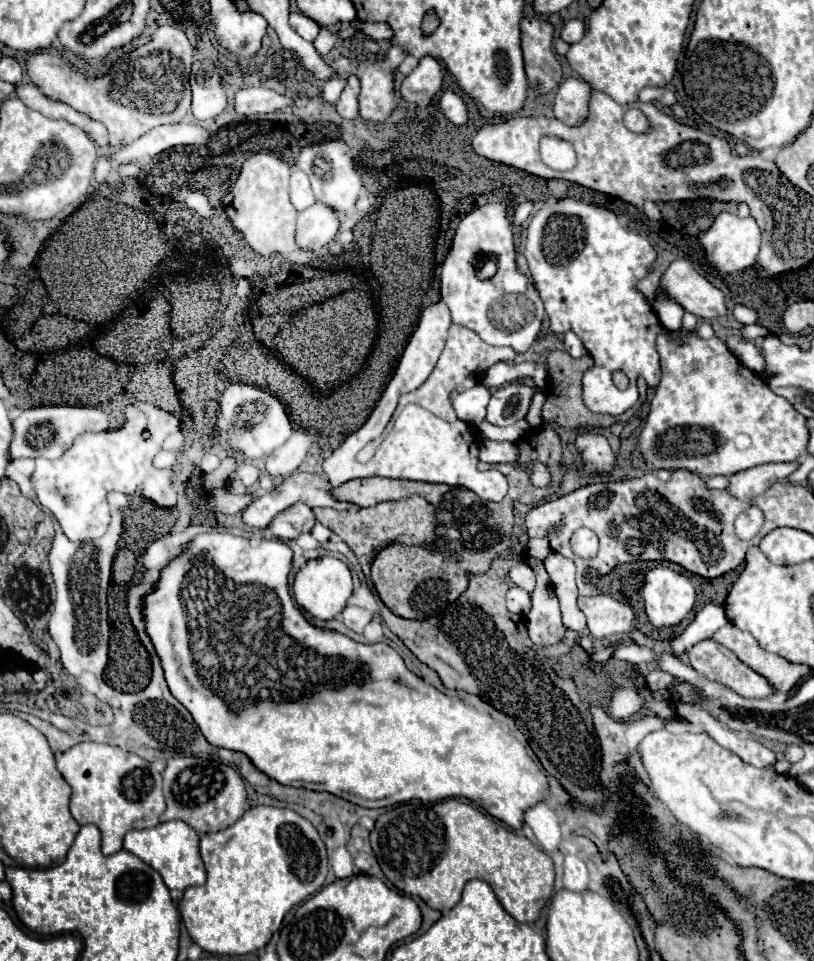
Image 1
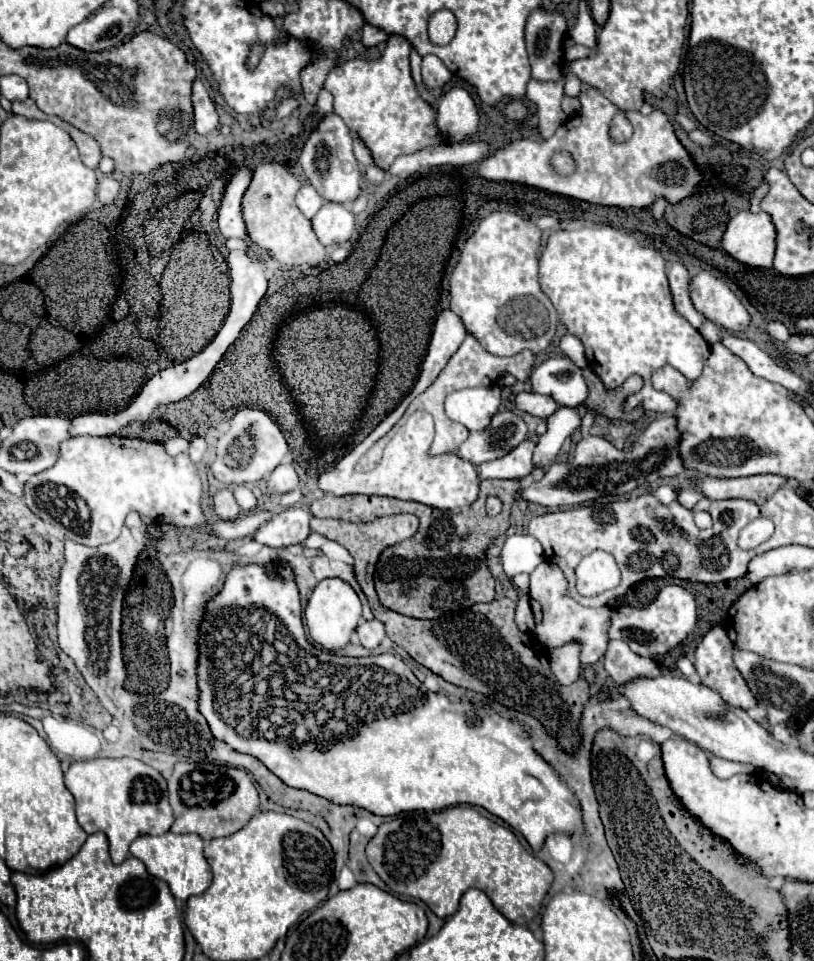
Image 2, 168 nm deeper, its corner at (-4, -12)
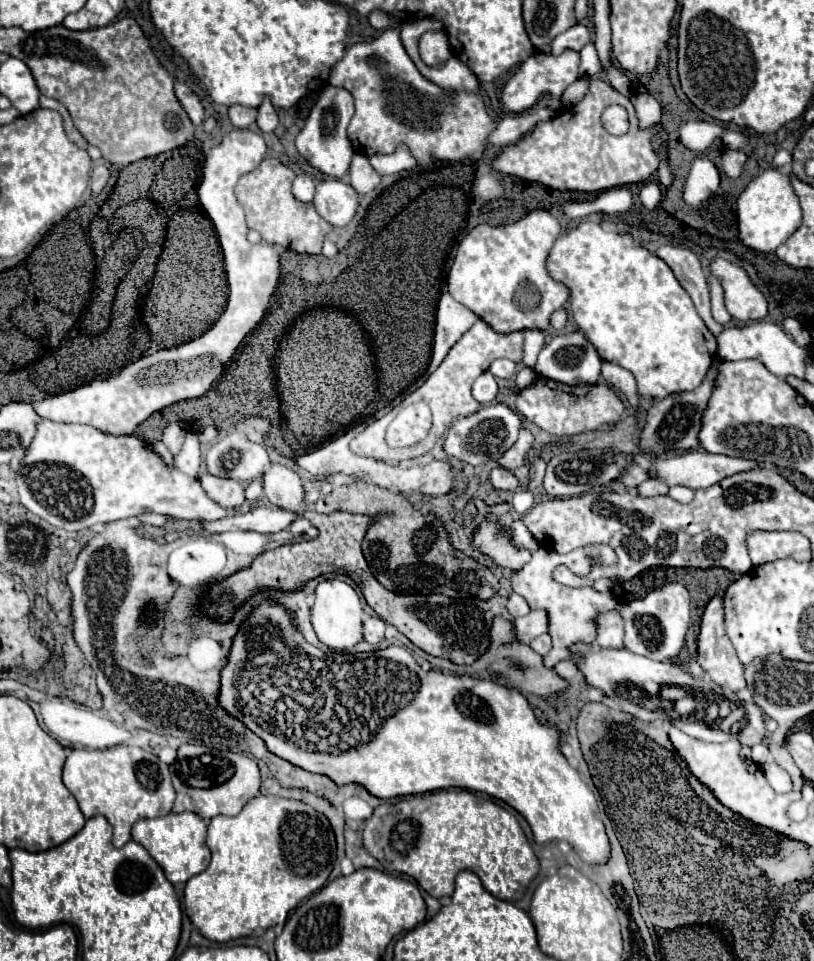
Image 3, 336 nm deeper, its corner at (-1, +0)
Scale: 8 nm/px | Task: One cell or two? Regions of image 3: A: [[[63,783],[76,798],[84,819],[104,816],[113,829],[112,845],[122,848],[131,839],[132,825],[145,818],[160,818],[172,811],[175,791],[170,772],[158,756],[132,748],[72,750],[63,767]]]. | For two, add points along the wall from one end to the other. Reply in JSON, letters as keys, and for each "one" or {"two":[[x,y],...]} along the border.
{"A":"one"}

